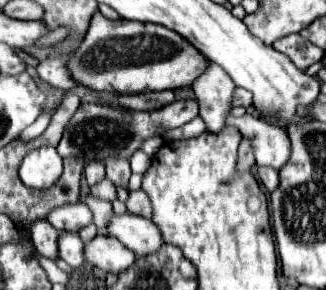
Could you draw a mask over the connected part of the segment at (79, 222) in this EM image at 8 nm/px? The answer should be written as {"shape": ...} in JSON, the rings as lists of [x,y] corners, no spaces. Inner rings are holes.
{"shape":[[[85,202],[79,204],[67,204],[63,208],[57,208],[47,216],[47,220],[57,228],[57,230],[67,230],[67,232],[79,232],[81,228],[89,226],[93,222],[93,212]]]}

